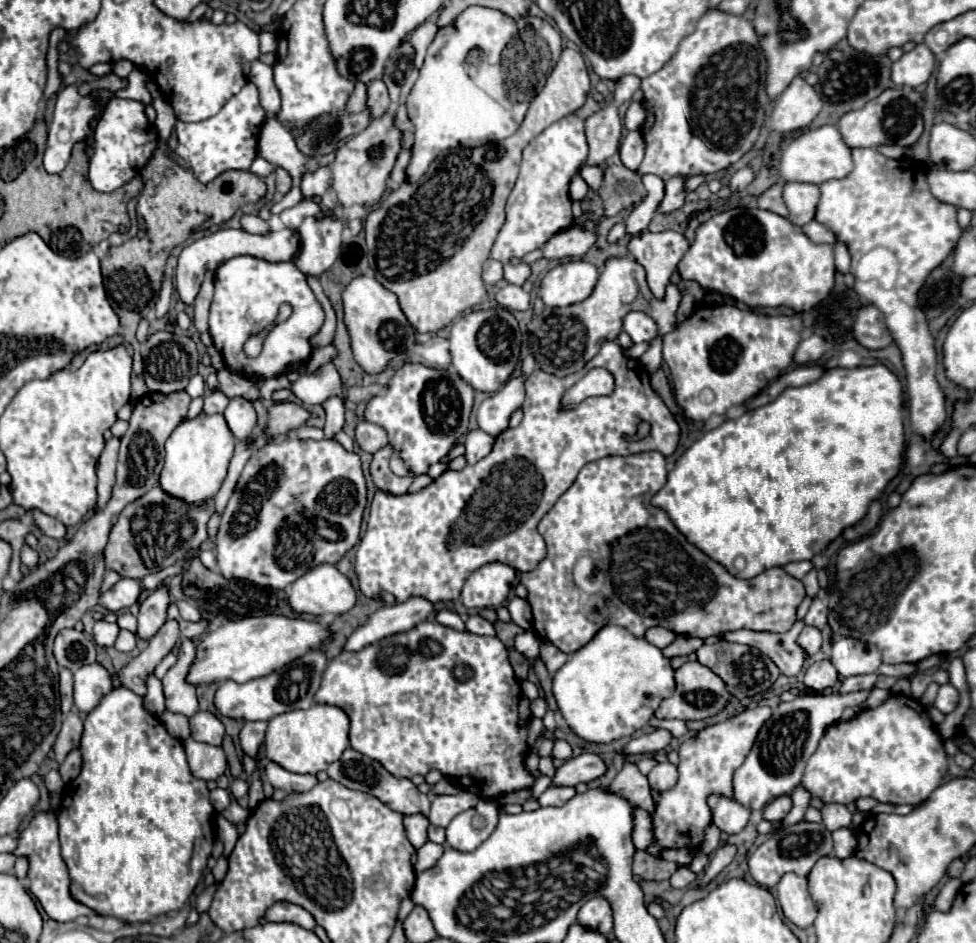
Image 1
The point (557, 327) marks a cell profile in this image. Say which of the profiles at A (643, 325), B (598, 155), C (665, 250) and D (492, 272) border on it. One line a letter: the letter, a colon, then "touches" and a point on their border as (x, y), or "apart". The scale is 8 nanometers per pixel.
A: touches (648, 315)
B: apart
C: touches (646, 279)
D: apart

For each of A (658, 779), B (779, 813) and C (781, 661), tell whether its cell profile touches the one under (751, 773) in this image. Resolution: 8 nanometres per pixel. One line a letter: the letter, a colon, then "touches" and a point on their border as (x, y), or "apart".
A: apart
B: touches (772, 800)
C: apart

